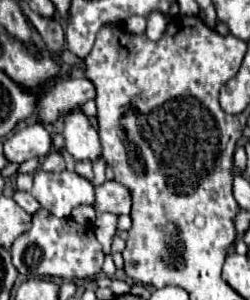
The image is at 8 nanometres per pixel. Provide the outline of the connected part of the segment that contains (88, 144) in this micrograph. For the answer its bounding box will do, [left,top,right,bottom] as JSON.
[65,108,101,162]

